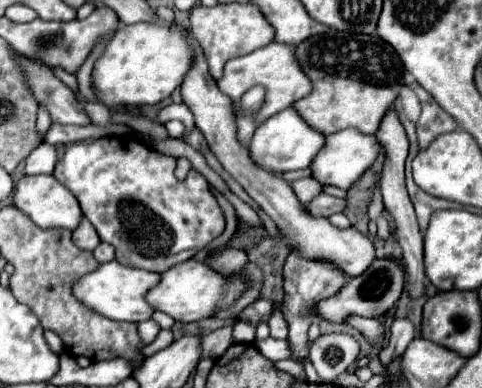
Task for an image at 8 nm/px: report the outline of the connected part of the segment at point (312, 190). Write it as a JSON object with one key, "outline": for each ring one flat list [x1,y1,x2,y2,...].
{"outline":[[305,177,305,179,297,179,291,183,295,195,303,201,303,203,309,203,313,197,317,197,321,191,323,191,323,185,317,183,313,177]]}

